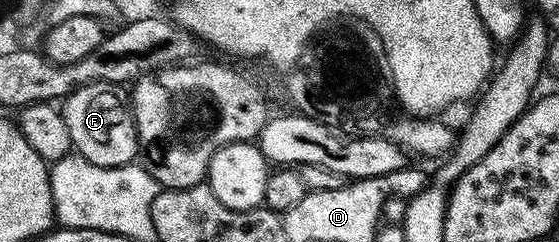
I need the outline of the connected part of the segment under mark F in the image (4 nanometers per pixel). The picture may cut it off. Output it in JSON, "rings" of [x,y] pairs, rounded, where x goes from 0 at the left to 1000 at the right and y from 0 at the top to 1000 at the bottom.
{"rings":[[[157,339],[123,401],[107,442],[120,529],[127,545],[131,620],[163,678],[184,694],[227,686],[249,624],[245,512],[238,500],[233,426],[216,393],[218,360],[199,339]]]}

